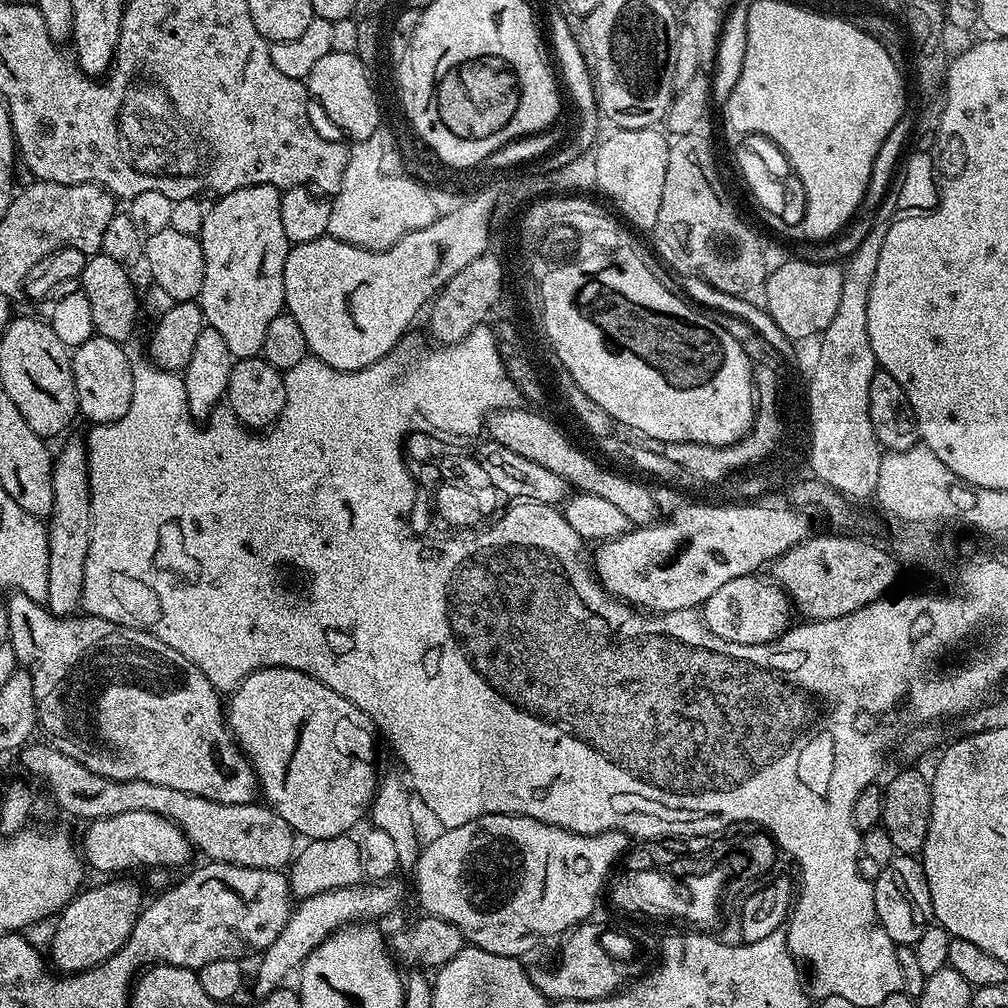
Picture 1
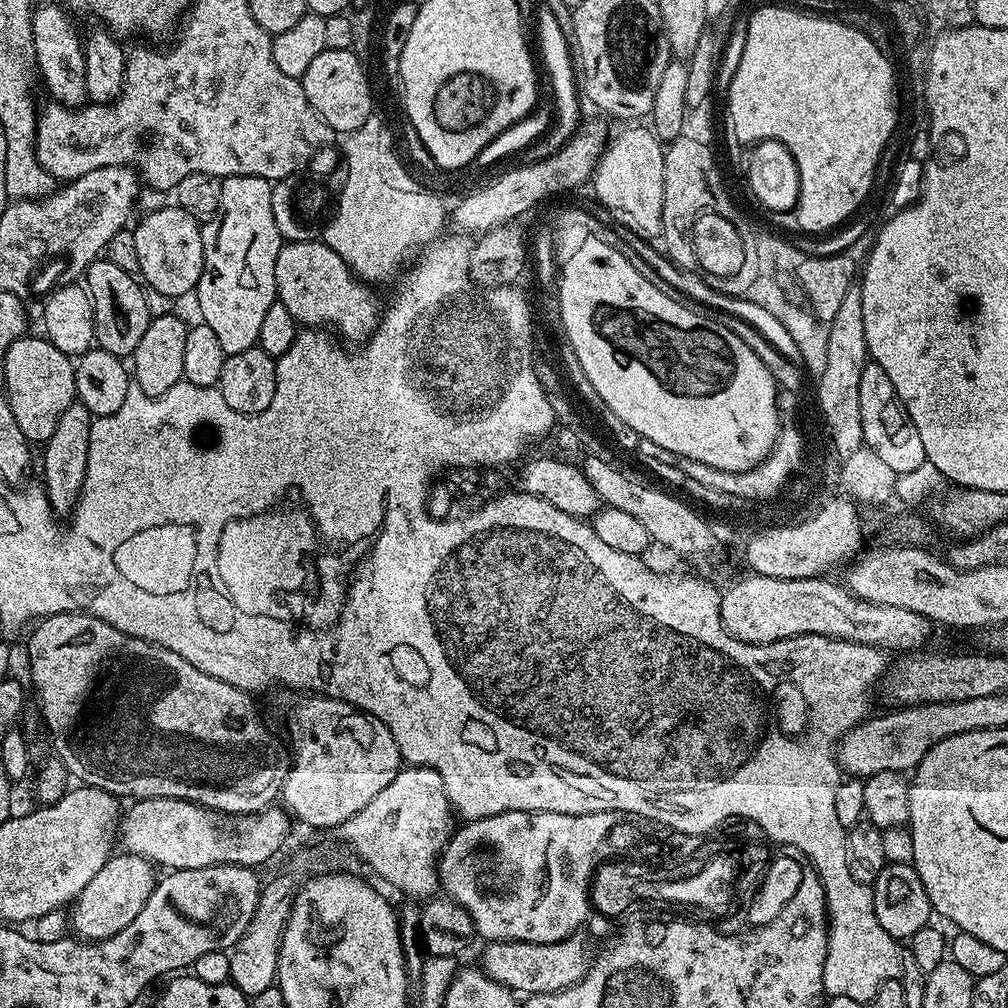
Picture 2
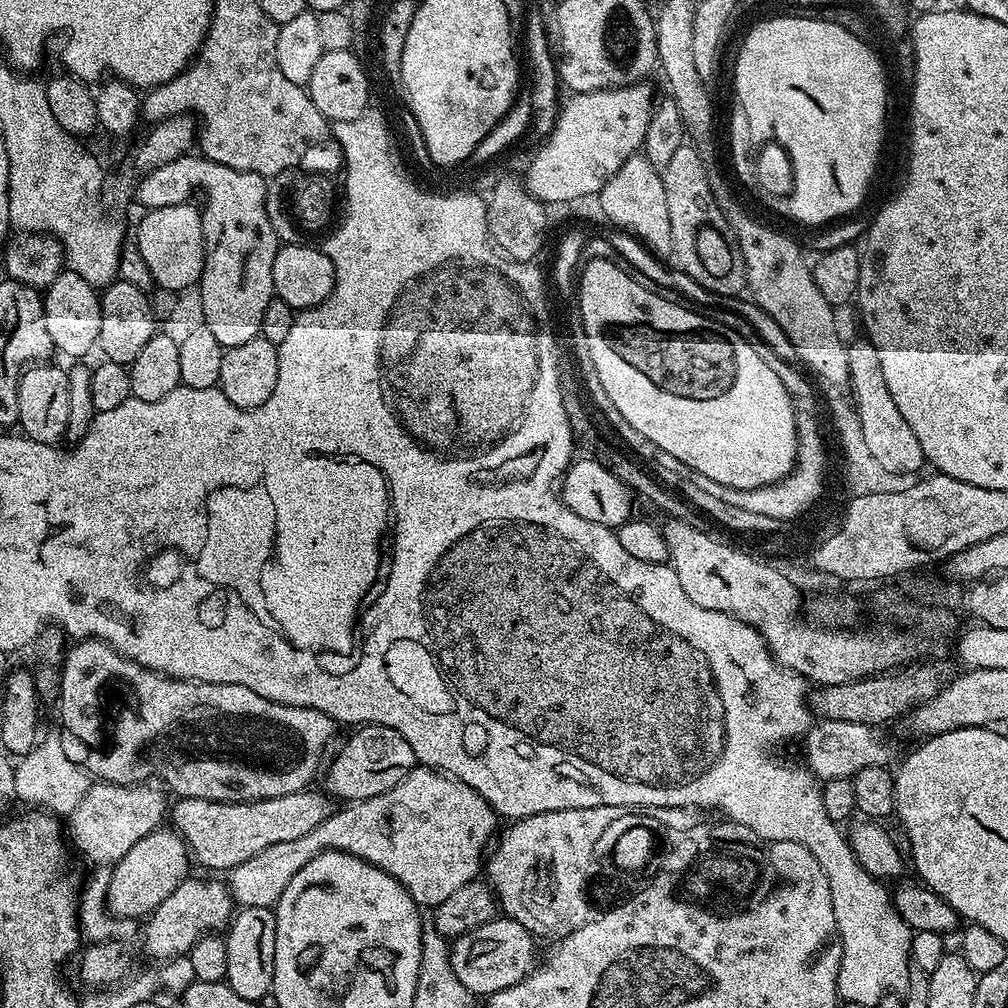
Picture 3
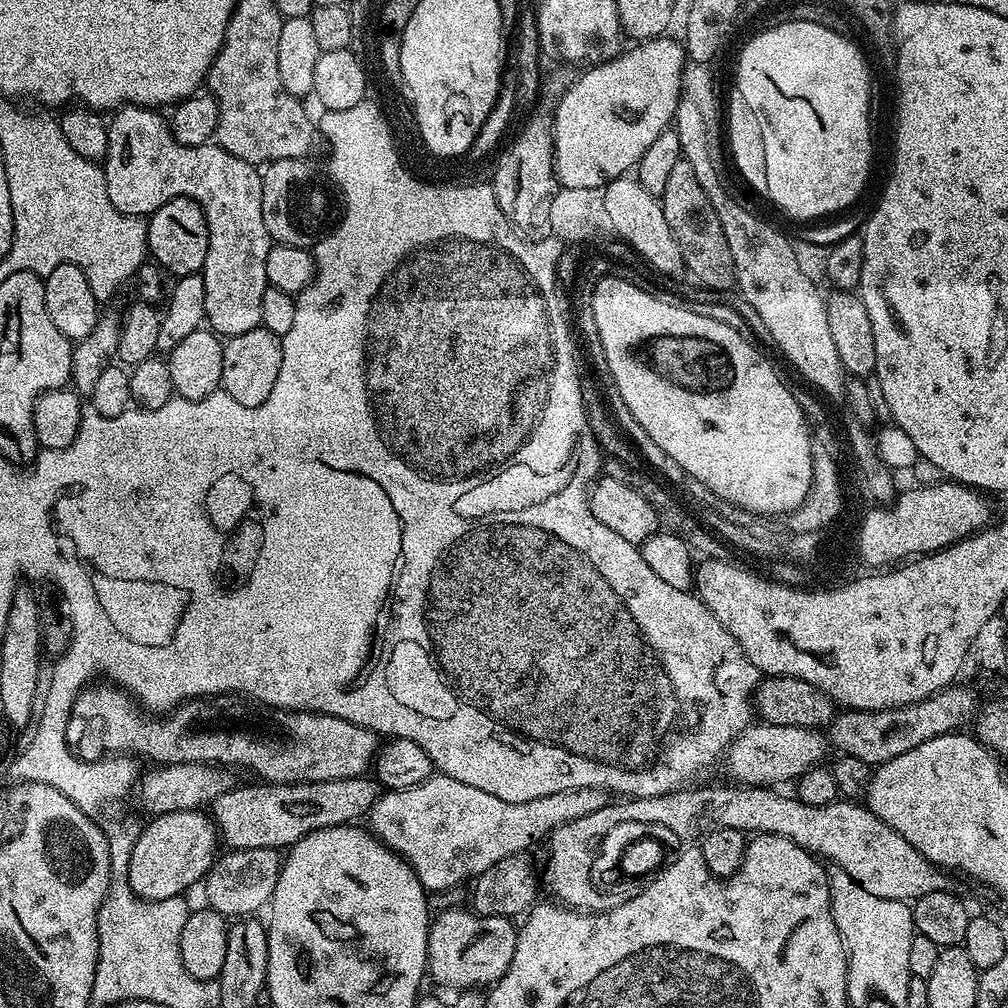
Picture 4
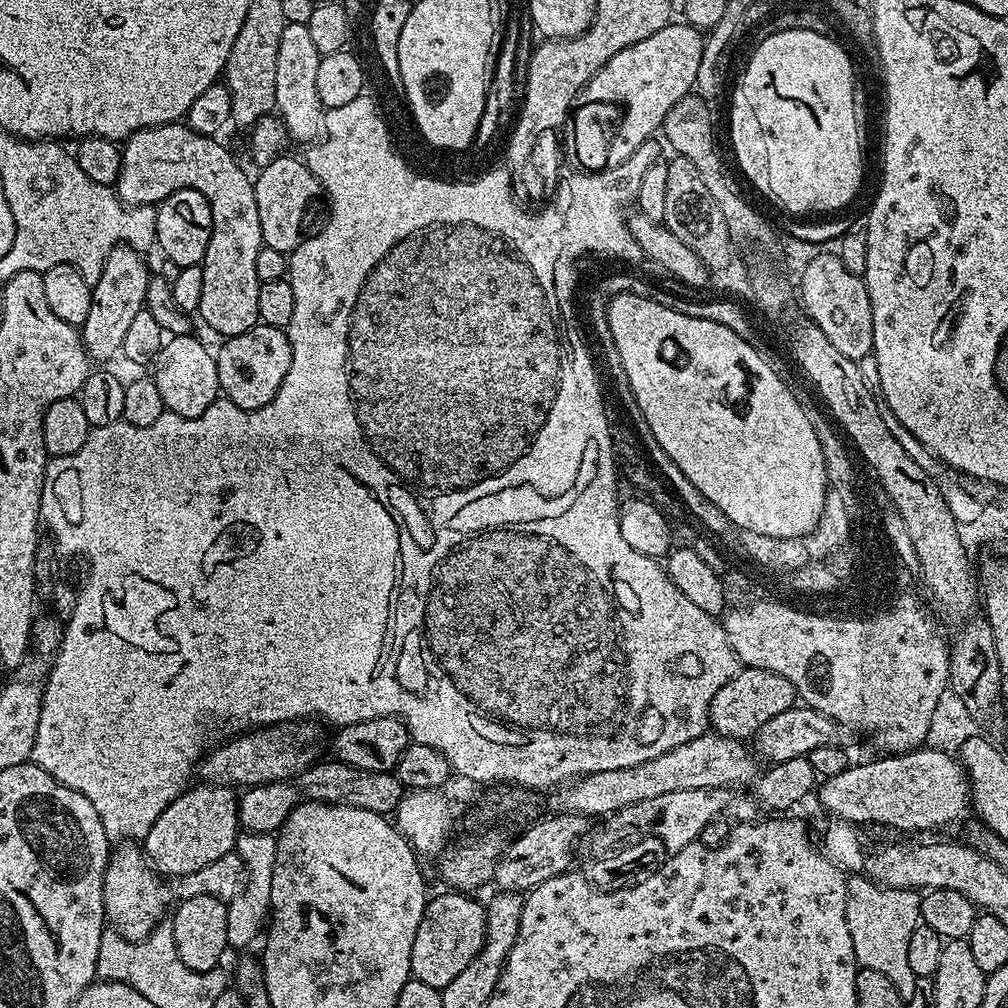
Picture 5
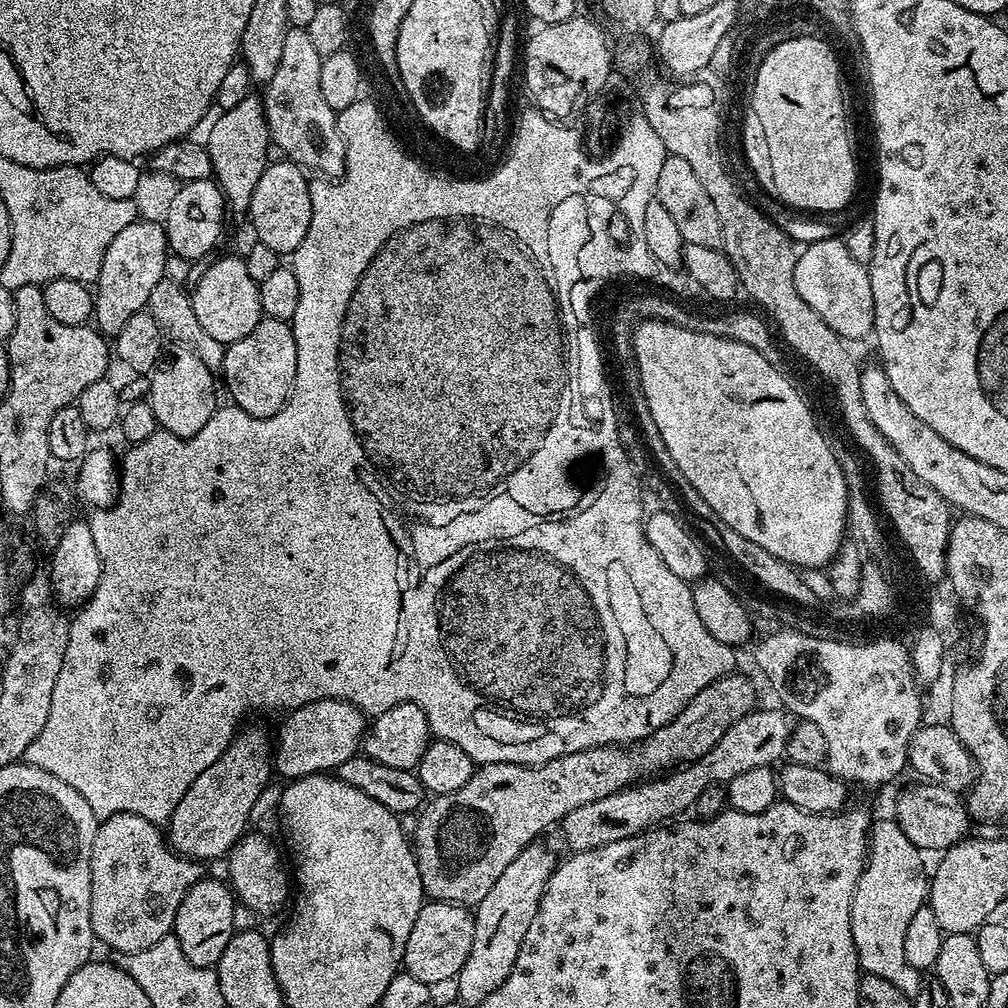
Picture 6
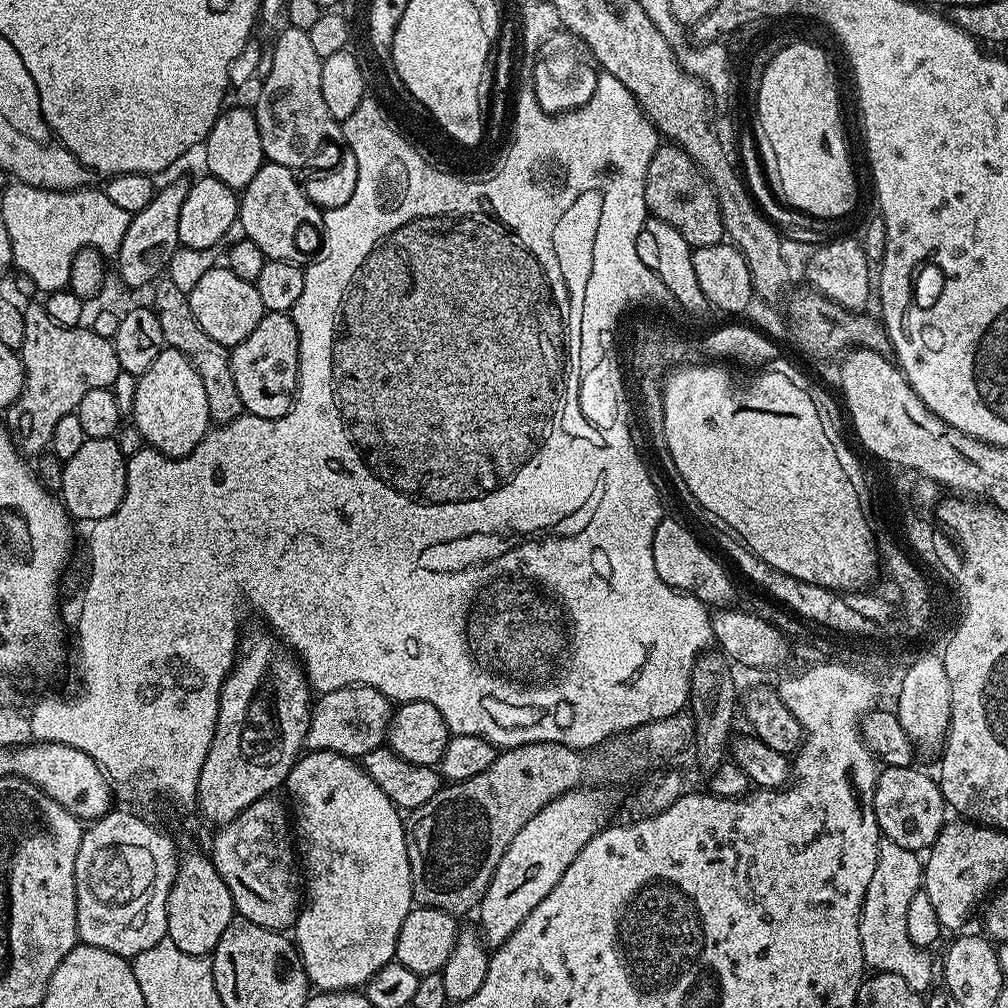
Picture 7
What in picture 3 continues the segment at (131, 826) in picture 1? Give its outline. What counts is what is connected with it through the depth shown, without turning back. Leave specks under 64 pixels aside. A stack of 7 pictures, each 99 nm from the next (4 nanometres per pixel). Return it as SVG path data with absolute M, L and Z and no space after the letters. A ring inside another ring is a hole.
M305 790L294 794L282 794L278 798L247 800L246 802L218 802L186 796L177 799L171 805L170 824L186 842L191 859L195 863L197 860L204 868L213 868L216 871L213 873L220 874L220 871L223 873L225 870L238 866L238 862L246 862L246 858L254 858L254 854L266 850L266 846L274 846L278 842L294 842L294 838L302 838L302 834L310 834L314 826L326 822L326 818L334 811L333 801L323 791L320 791L321 793L312 791Z

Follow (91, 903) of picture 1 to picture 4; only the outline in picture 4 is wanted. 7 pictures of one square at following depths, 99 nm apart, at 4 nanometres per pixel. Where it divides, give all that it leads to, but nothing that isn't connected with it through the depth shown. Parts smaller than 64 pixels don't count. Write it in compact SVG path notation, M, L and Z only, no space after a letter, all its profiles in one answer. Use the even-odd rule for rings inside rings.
M207 811L195 812L167 812L161 816L152 816L149 824L139 829L134 850L130 854L128 863L128 884L132 893L141 900L153 902L169 902L175 896L183 894L187 888L192 888L201 883L212 869L217 859L216 844L218 848L218 833L215 824L212 823L211 815Z

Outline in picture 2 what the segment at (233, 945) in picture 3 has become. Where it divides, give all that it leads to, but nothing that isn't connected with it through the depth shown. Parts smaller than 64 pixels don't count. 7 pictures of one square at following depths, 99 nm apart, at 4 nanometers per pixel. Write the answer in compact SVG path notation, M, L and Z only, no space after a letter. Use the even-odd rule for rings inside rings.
M324 848L321 852L298 861L293 872L284 873L273 884L263 885L260 901L254 910L254 918L250 918L250 926L246 926L246 934L242 934L242 938L235 948L231 949L228 957L231 983L235 984L238 990L242 990L244 996L254 997L277 983L276 971L280 957L280 940L284 937L284 928L292 913L292 901L302 881L309 874L338 872L345 867L344 856L339 852L341 849L336 848Z

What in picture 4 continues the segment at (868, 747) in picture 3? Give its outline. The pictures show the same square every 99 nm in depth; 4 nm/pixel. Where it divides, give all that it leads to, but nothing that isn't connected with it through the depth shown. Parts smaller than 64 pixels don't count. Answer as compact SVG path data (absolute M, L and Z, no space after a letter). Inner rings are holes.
M756 722L732 741L726 753L726 761L729 774L736 779L733 781L741 785L780 786L776 784L783 780L795 781L808 769L817 767L827 752L830 752L830 745L817 729Z

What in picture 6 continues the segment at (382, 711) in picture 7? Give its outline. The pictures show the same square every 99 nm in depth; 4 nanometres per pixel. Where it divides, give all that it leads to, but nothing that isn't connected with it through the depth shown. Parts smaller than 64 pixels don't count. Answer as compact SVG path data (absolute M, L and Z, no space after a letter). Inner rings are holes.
M315 700L301 708L291 709L280 724L280 733L274 736L274 768L284 775L285 781L296 780L299 776L328 774L338 770L346 758L361 751L366 735L366 716L348 700Z

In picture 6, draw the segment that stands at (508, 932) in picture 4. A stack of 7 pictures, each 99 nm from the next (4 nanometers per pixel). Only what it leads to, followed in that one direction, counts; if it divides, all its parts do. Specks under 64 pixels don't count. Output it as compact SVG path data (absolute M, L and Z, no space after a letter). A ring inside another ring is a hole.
M445 900L425 902L418 910L418 918L414 918L414 926L410 929L410 939L406 941L406 954L402 965L403 971L409 972L418 982L426 982L430 986L455 981L462 966L466 962L466 954L470 954L470 942L474 942L473 913L463 904L448 904Z

